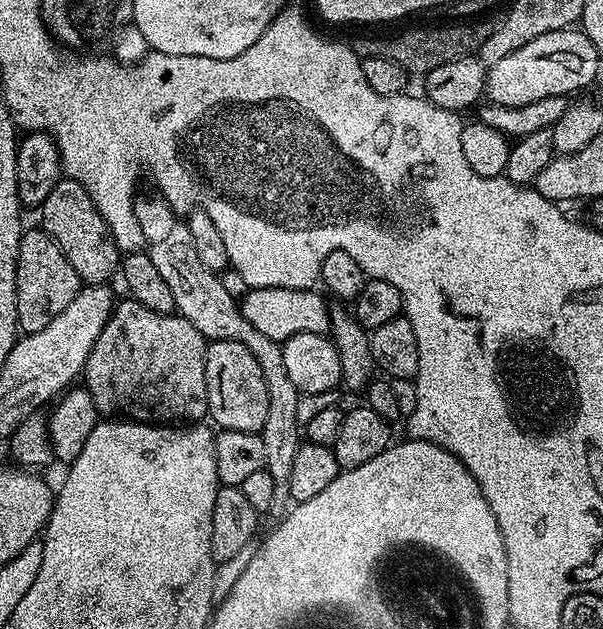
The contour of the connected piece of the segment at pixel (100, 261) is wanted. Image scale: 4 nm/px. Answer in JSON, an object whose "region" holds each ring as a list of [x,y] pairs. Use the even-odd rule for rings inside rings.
{"region":[[[69,178],[59,180],[58,185],[44,198],[40,205],[42,212],[41,227],[60,246],[64,258],[72,262],[72,270],[82,280],[83,285],[106,284],[115,279],[120,268],[120,253],[100,210],[96,210],[96,202],[80,186],[80,182]]]}

